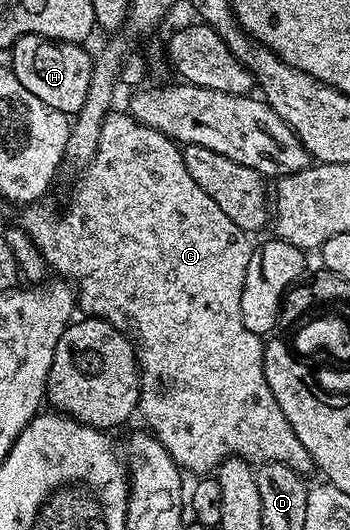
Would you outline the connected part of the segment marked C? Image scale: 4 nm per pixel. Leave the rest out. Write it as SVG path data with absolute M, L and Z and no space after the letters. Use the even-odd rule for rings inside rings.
M111 111L102 124L98 148L85 165L86 173L79 178L78 185L75 186L70 205L63 212L49 208L46 202L35 202L23 207L21 228L29 234L32 242L36 242L40 254L51 269L76 289L77 307L81 311L83 308L86 311L83 313L87 317L107 320L114 327L129 329L132 333L132 340L138 353L138 371L142 373L138 412L146 419L145 427L168 450L168 454L177 462L179 469L187 473L190 471L198 472L194 474L210 474L231 456L239 456L242 460L249 460L255 465L282 463L297 472L309 473L312 461L308 450L304 450L300 438L296 438L296 430L292 430L292 422L284 418L280 402L276 402L276 398L272 398L272 390L268 390L262 357L263 337L252 334L252 330L244 326L244 318L240 318L240 294L244 290L244 274L248 274L248 262L252 251L251 237L244 230L240 230L240 226L236 226L236 222L232 222L232 218L228 218L228 214L224 214L224 210L220 210L220 206L216 206L216 202L212 202L212 198L208 198L208 194L204 194L200 186L196 186L192 174L188 174L188 166L184 166L182 161L182 148L175 141L160 134L160 130L152 130L125 111L122 112Z

